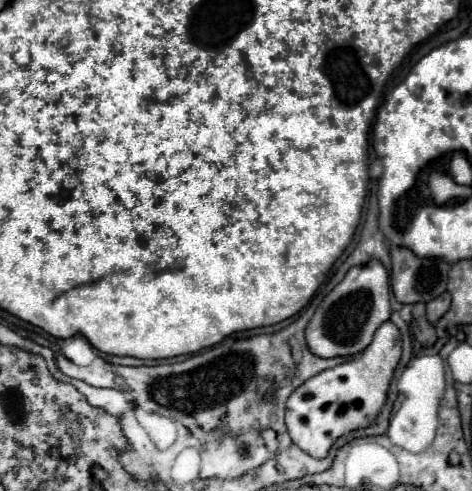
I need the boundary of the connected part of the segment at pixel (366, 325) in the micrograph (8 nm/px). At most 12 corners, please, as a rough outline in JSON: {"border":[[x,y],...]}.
{"border":[[381,261],[351,267],[319,303],[313,355],[357,355],[391,317]]}

